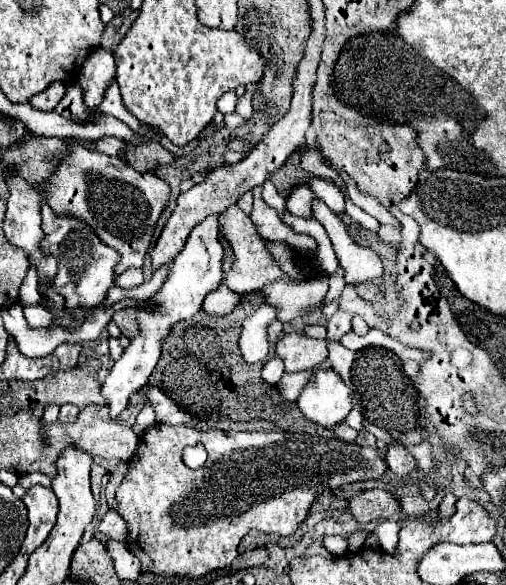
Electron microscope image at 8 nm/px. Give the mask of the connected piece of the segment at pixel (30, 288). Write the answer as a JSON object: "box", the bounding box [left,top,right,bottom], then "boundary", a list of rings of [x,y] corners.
{"box":[21,266,41,306],"boundary":[[[29,266],[27,280],[25,280],[23,288],[21,288],[21,302],[25,306],[41,302],[41,294],[39,294],[39,288],[37,288],[37,282],[35,282],[35,266]]]}

